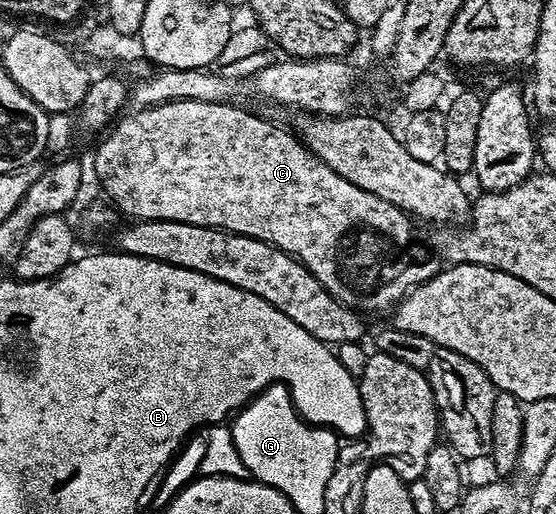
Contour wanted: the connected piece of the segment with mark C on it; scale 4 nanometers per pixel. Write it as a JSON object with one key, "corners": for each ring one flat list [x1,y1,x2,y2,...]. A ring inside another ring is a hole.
{"corners":[[172,101,157,107,142,107,133,110,131,112,133,115,125,114,104,135,109,134,101,141,100,148,96,151,96,175,100,178,100,187,113,199,111,202,118,208,119,214,121,216,132,215,128,217,136,221,165,219,203,227,217,227,220,231,233,231,239,235,266,241,282,249,287,255,294,256,302,265,306,265,306,269,338,302,345,303,353,311,361,313,367,313,367,311,391,312,396,304,408,292,413,291,419,283,424,283,427,279,433,279,436,276,438,263,435,258,434,260,400,259,400,254,412,243,413,220,408,212,390,205,390,201,382,201,382,197,374,197,374,193,366,193,366,189,358,189,358,185,350,185,346,177,338,177,338,173,334,173,330,165,326,165,312,151,309,151,289,128,288,132,286,128,279,127,278,124,271,123,270,120,263,119,262,116,255,115,252,111,243,111,242,108,236,106,235,102]]}

